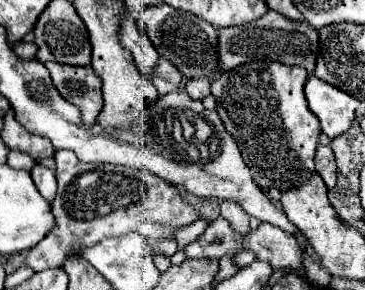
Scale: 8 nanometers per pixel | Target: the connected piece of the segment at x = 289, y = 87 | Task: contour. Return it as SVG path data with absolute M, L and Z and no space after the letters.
M250 61L224 71L210 85L210 91L216 97L216 111L238 141L242 157L250 167L256 185L262 189L276 187L286 191L314 173L320 125L304 97L308 75L310 73L298 65Z

